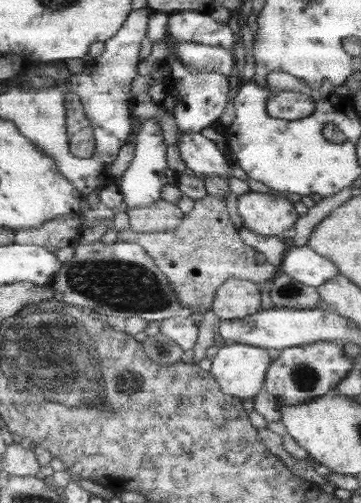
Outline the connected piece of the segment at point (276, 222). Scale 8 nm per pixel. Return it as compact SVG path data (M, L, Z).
M249 191L238 195L243 226L261 236L275 236L295 226L299 214L293 203L277 195Z

